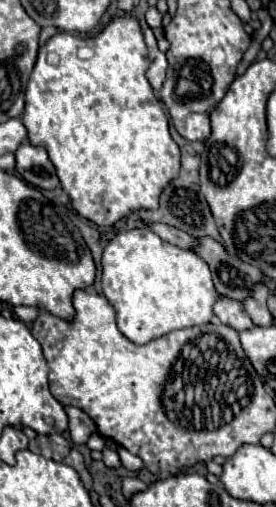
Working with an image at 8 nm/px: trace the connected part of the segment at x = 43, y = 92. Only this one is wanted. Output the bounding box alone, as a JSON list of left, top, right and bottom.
[22,16,180,226]

